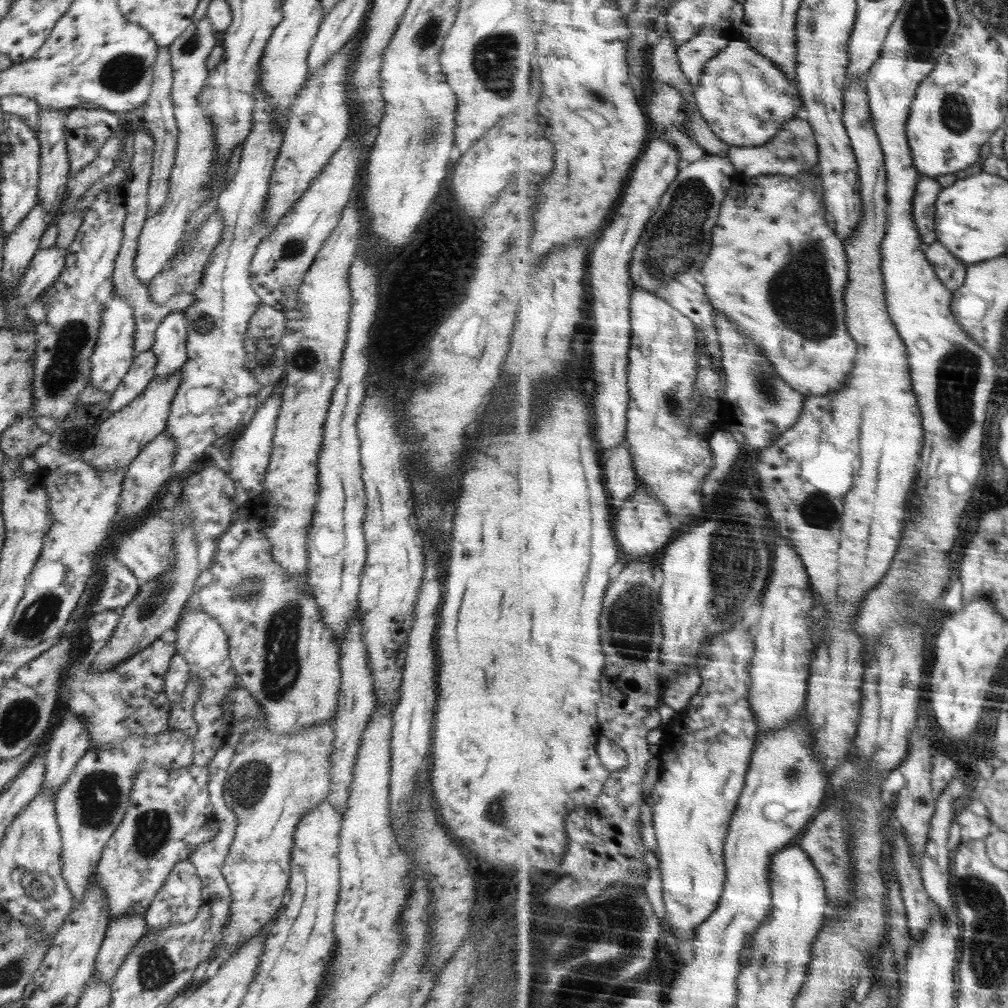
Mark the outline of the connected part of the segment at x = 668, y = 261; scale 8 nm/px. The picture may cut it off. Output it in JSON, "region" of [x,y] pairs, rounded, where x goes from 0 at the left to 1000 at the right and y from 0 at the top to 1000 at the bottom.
{"region":[[[702,153],[694,160],[678,164],[674,178],[666,183],[654,210],[643,221],[643,230],[639,230],[639,238],[630,248],[626,262],[629,286],[632,284],[654,291],[669,306],[689,318],[691,325],[697,327],[697,333],[701,333],[701,349],[705,349],[709,361],[714,364],[717,363],[718,348],[709,316],[710,306],[701,293],[695,273],[709,244],[707,234],[718,197],[733,173],[723,156],[710,153]]]}

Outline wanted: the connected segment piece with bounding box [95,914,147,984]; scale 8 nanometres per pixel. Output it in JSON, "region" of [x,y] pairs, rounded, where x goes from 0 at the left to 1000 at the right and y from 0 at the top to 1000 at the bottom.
{"region":[[[128,907],[109,911],[94,952],[94,964],[99,972],[110,976],[122,952],[125,952],[133,938],[144,929],[145,923],[146,917],[142,909]]]}

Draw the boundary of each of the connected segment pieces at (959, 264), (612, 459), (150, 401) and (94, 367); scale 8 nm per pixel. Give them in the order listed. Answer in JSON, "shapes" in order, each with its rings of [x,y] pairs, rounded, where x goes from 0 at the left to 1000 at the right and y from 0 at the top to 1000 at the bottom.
{"shapes":[[[[931,239],[922,244],[920,255],[940,286],[951,290],[959,282],[961,264],[946,254],[938,242]]],[[[618,438],[602,452],[600,467],[603,469],[606,503],[609,504],[610,512],[613,513],[620,500],[632,489],[635,483],[630,453],[624,438]]],[[[180,368],[165,375],[153,373],[147,383],[129,401],[101,419],[85,457],[95,466],[124,466],[143,443],[166,425],[169,402],[180,378]]],[[[112,288],[106,305],[101,309],[98,334],[91,353],[88,355],[90,361],[89,380],[103,389],[108,389],[108,391],[115,387],[122,373],[125,373],[125,369],[131,363],[132,355],[134,354],[132,342],[134,317],[132,308],[131,303],[118,290]]]]}

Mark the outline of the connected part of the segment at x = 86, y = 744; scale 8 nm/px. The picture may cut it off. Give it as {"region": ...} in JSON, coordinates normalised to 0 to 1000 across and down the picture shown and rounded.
{"region":[[[73,706],[65,707],[49,725],[47,739],[46,766],[41,782],[57,787],[91,740],[86,718]]]}

